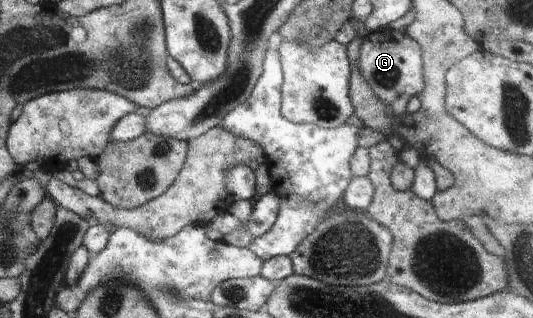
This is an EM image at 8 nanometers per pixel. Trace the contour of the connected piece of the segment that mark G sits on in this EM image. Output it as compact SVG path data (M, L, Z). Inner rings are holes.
M386 29L373 31L352 46L359 52L359 70L373 94L391 108L391 114L401 116L406 111L407 102L419 97L423 90L423 60L417 42L413 42L407 34L402 36L399 30Z

